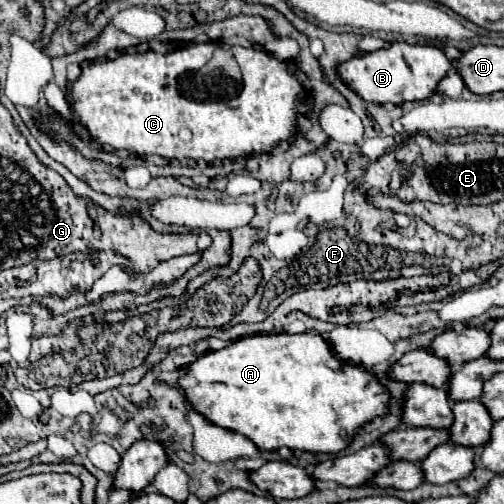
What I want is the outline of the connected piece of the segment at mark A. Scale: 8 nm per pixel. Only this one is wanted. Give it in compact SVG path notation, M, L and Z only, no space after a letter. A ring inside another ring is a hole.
M318 333L248 335L220 351L198 355L182 369L184 375L178 379L178 387L184 391L192 409L208 423L248 437L260 451L288 447L310 453L338 453L352 441L356 427L386 413L390 399L384 387L368 371L348 367L344 361L336 359L330 345Z

